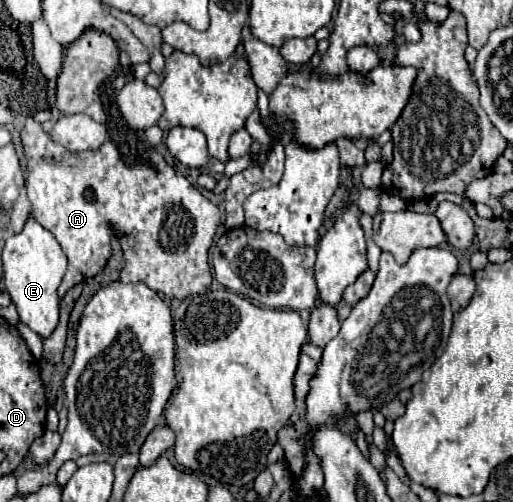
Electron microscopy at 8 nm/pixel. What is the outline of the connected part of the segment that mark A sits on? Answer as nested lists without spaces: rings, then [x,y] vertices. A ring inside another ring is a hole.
[[[35,120],[25,122],[21,130],[21,146],[27,158],[25,186],[27,196],[33,204],[31,214],[37,218],[41,226],[45,226],[57,238],[57,242],[69,258],[69,268],[57,290],[59,298],[75,284],[91,276],[97,276],[105,268],[111,256],[113,234],[119,238],[119,244],[123,248],[123,282],[145,282],[155,292],[177,300],[183,300],[191,294],[201,294],[211,286],[213,278],[207,262],[207,252],[213,244],[215,234],[225,232],[225,226],[221,224],[221,212],[193,184],[189,184],[183,176],[177,176],[177,172],[165,162],[165,158],[157,150],[147,152],[145,160],[137,162],[131,168],[125,166],[125,162],[121,160],[117,146],[113,142],[105,142],[97,150],[81,152],[81,162],[71,162],[73,154],[61,144],[55,144],[51,136],[45,134],[41,124],[37,124]]]

